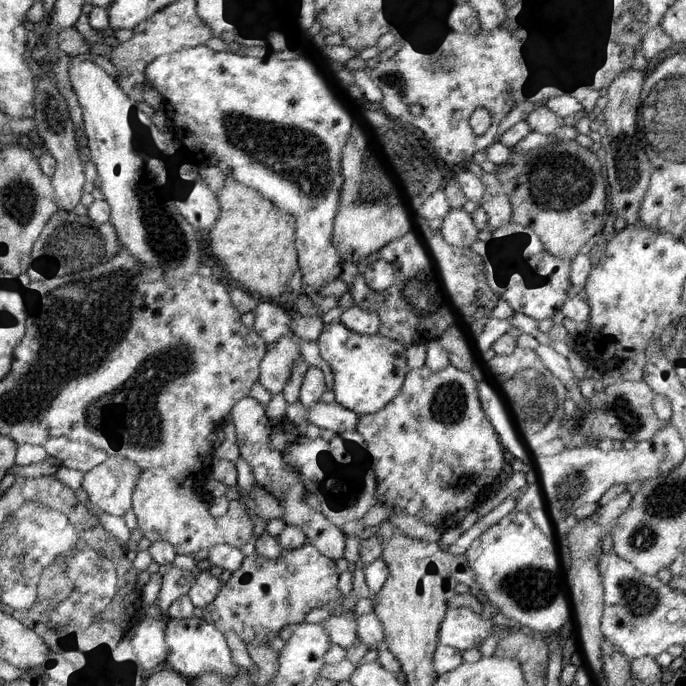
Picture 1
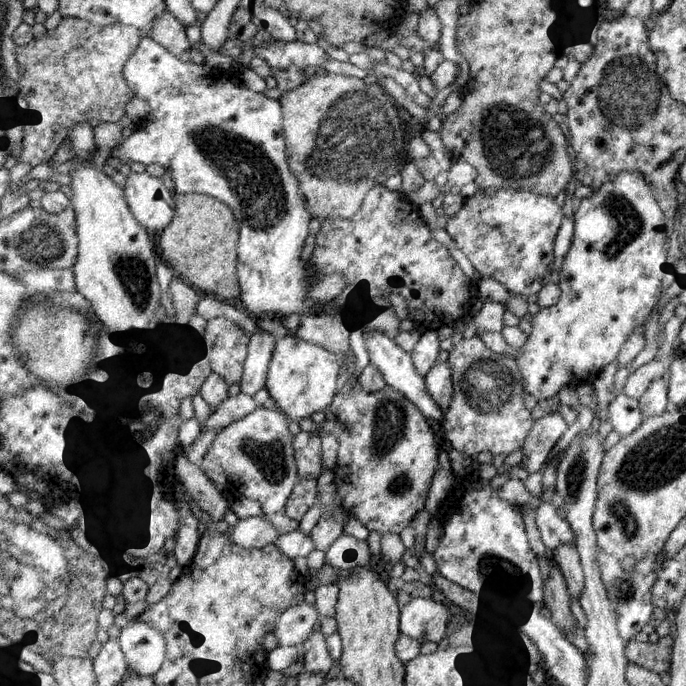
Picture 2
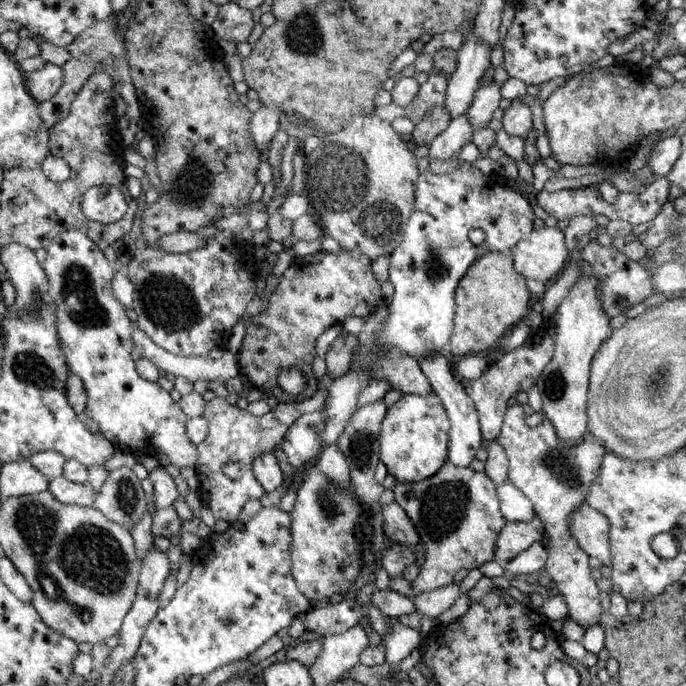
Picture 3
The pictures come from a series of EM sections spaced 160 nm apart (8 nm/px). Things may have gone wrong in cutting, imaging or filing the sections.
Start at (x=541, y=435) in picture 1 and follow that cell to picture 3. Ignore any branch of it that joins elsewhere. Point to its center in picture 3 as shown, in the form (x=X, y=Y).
(x=234, y=435)

